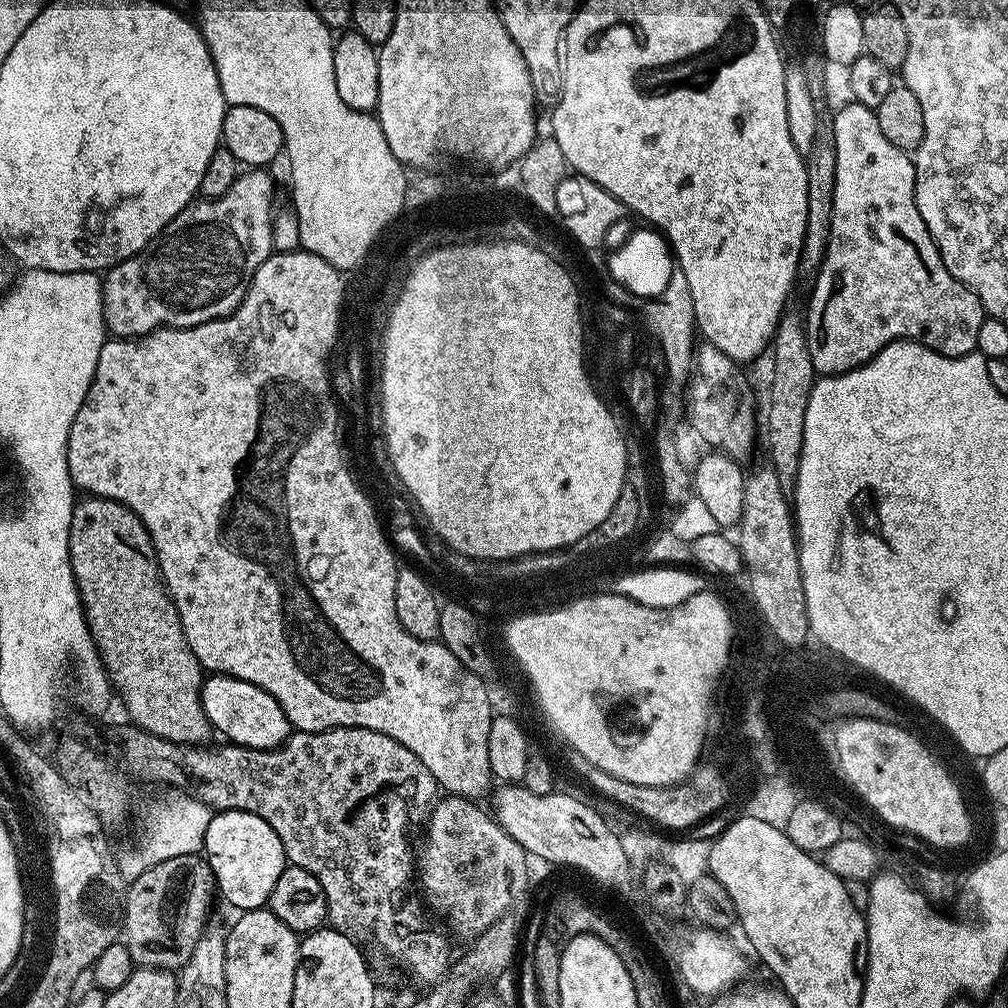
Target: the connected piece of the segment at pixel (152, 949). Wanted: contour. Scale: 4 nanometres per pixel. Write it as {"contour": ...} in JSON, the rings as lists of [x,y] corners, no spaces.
{"contour":[[[200,854],[168,858],[131,881],[124,907],[122,940],[130,950],[133,965],[169,970],[184,967],[213,911],[212,892],[214,896],[212,871]]]}

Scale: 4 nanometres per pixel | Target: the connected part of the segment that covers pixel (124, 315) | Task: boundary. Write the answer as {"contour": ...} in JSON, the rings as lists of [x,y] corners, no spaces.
{"contour":[[[241,171],[234,184],[220,197],[216,199],[197,198],[193,200],[191,204],[186,206],[186,210],[182,210],[182,214],[178,214],[178,218],[174,218],[174,222],[167,224],[137,256],[131,256],[129,260],[124,260],[121,264],[116,264],[103,273],[102,306],[104,307],[104,326],[113,337],[147,336],[148,333],[156,332],[157,329],[163,327],[189,328],[190,326],[198,326],[202,322],[221,320],[222,317],[229,316],[244,301],[248,284],[254,278],[258,266],[262,266],[262,262],[266,262],[266,258],[273,253],[271,242],[272,217],[274,213],[274,205],[272,206],[272,180],[264,172],[267,171]]]}

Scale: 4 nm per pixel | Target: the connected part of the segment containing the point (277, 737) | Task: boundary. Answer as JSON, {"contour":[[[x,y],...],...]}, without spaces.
{"contour":[[[212,674],[204,681],[200,687],[200,697],[206,718],[212,723],[213,729],[217,733],[224,735],[225,741],[241,744],[247,748],[276,748],[290,735],[290,725],[282,706],[266,690],[254,686],[250,682],[242,682],[233,676],[221,676]]]}

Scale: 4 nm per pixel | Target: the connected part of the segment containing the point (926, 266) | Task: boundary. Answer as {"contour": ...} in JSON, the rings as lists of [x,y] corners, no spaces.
{"contour":[[[847,102],[842,107],[835,109],[836,117],[832,120],[832,140],[836,143],[836,177],[832,180],[832,221],[828,224],[828,249],[824,252],[824,261],[820,264],[820,273],[816,276],[816,285],[812,288],[812,301],[806,305],[806,325],[810,359],[815,371],[820,376],[837,376],[843,372],[854,370],[866,362],[870,362],[886,345],[895,340],[913,340],[915,344],[925,344],[943,356],[964,356],[967,352],[976,351],[978,342],[978,329],[986,318],[982,302],[970,289],[958,282],[940,257],[938,246],[926,230],[926,222],[922,222],[922,214],[918,214],[916,205],[916,166],[913,157],[904,152],[894,142],[890,142],[882,135],[878,126],[875,111],[867,108],[865,104]]]}

